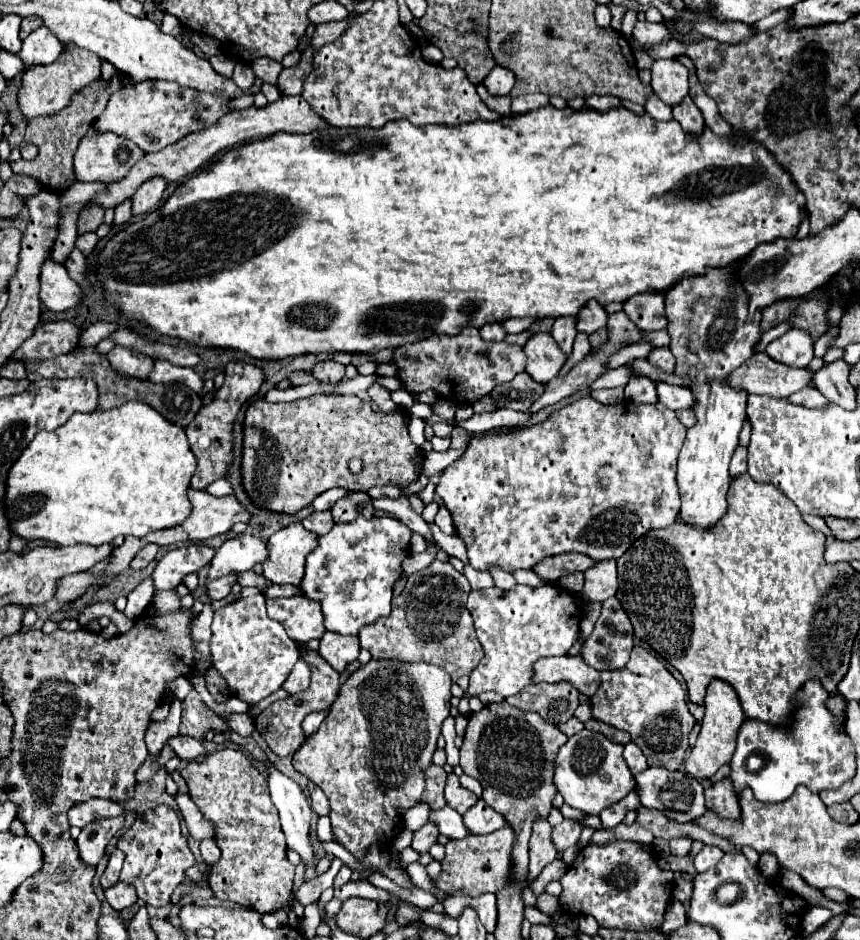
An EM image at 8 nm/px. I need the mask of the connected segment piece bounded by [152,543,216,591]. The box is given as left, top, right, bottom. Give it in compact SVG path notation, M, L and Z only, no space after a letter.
M188 545L188 547L176 547L168 551L164 557L160 557L152 579L154 579L154 591L168 591L176 589L184 575L196 573L202 567L210 565L214 557L214 549L208 545Z

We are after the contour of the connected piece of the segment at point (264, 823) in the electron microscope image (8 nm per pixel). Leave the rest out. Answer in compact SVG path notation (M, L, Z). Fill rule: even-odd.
M220 749L210 753L204 761L190 761L180 775L188 785L190 799L202 811L202 815L216 825L216 843L222 851L218 863L212 865L208 885L216 899L232 901L242 907L252 907L260 913L272 913L288 905L292 897L292 879L294 879L294 865L286 857L286 839L276 815L276 807L268 795L268 781L266 777L248 761L242 751L236 749Z

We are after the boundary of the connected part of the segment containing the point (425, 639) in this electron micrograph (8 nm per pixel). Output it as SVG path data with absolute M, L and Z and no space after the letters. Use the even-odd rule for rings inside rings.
M436 559L426 569L410 575L404 589L408 589L408 593L404 591L392 601L392 613L388 617L360 629L360 647L368 649L374 659L424 661L438 665L452 677L452 681L470 675L484 657L484 651L466 609L466 597L470 593L466 577L450 563L440 563Z

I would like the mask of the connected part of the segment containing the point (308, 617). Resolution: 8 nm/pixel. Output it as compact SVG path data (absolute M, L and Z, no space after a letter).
M294 595L288 599L270 599L266 601L268 615L280 621L296 643L306 643L310 639L320 639L324 635L324 623L320 613L320 603Z

